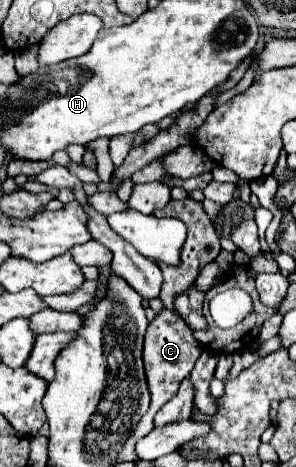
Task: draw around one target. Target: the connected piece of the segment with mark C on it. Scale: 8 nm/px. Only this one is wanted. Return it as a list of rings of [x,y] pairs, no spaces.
[[[161,308],[155,314],[155,320],[151,320],[149,326],[147,326],[145,350],[143,350],[147,384],[149,384],[149,390],[151,390],[151,406],[149,406],[147,414],[141,417],[135,430],[131,432],[131,438],[129,438],[127,444],[135,444],[139,438],[147,436],[153,430],[153,418],[155,418],[157,410],[177,394],[181,382],[189,376],[189,372],[195,366],[199,356],[201,356],[201,346],[193,338],[193,332],[187,326],[187,322],[183,322],[183,318],[179,318],[179,314],[175,310]]]

